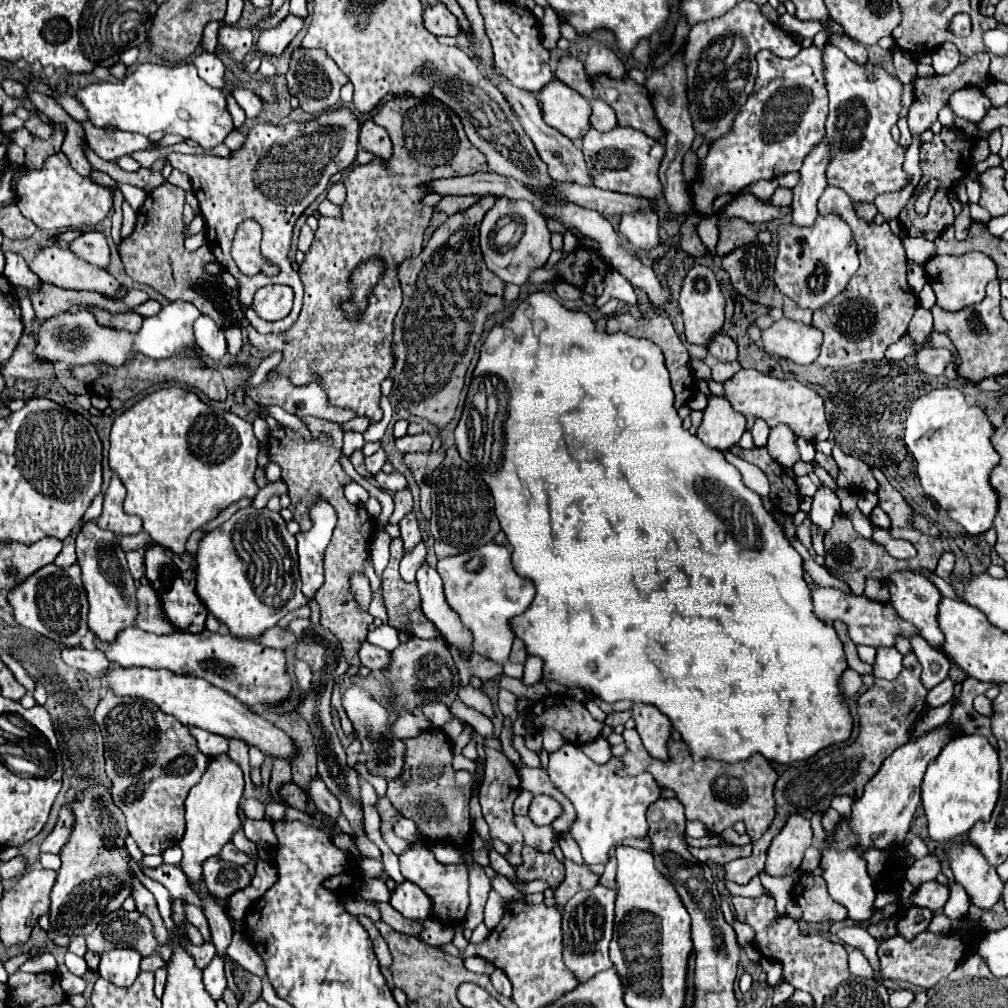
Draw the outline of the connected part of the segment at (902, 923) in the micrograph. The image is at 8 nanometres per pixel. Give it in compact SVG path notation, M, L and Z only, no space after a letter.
M911 905L911 909L907 909L905 915L899 919L897 929L899 929L899 933L901 933L903 937L911 939L913 935L917 935L917 933L921 933L921 931L927 931L927 927L929 927L933 915L935 915L933 911L927 911L927 909L923 909L923 907Z

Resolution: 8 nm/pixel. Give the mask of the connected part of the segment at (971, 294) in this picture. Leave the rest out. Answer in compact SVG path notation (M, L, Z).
M965 253L965 255L935 255L925 263L927 283L937 295L937 305L945 311L957 311L967 305L979 303L985 297L985 285L997 279L997 267L991 257L983 253Z

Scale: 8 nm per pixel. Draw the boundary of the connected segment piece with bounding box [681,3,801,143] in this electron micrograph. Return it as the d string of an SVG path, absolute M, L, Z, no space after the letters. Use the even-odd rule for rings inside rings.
M737 3L737 7L729 9L723 17L711 19L707 23L697 23L695 27L691 27L681 59L687 69L687 103L689 103L689 113L693 115L693 127L697 135L705 137L705 141L709 143L717 141L721 139L721 135L727 135L731 131L735 115L741 111L741 105L753 91L753 83L757 75L755 53L761 49L779 53L779 57L795 57L801 51L801 45L795 43L795 39L779 25L767 21L761 15L759 5L755 3Z

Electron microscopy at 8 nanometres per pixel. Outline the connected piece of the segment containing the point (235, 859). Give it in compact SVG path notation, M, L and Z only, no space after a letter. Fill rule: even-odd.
M231 841L221 849L219 857L221 857L221 859L225 859L225 861L231 861L231 863L239 863L239 865L245 865L245 863L249 863L249 861L251 861L251 859L249 859L243 851L239 851Z

